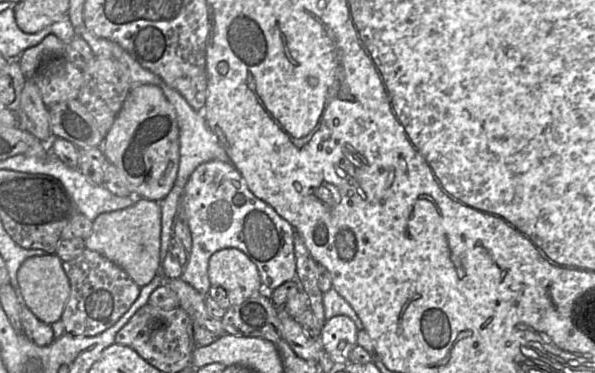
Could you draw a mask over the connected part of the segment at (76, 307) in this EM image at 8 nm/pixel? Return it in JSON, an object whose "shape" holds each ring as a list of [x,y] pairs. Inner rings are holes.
{"shape":[[[85,249],[73,260],[63,262],[70,282],[70,295],[61,321],[67,333],[96,336],[113,326],[132,306],[140,294],[139,287],[119,266],[98,252]]]}

